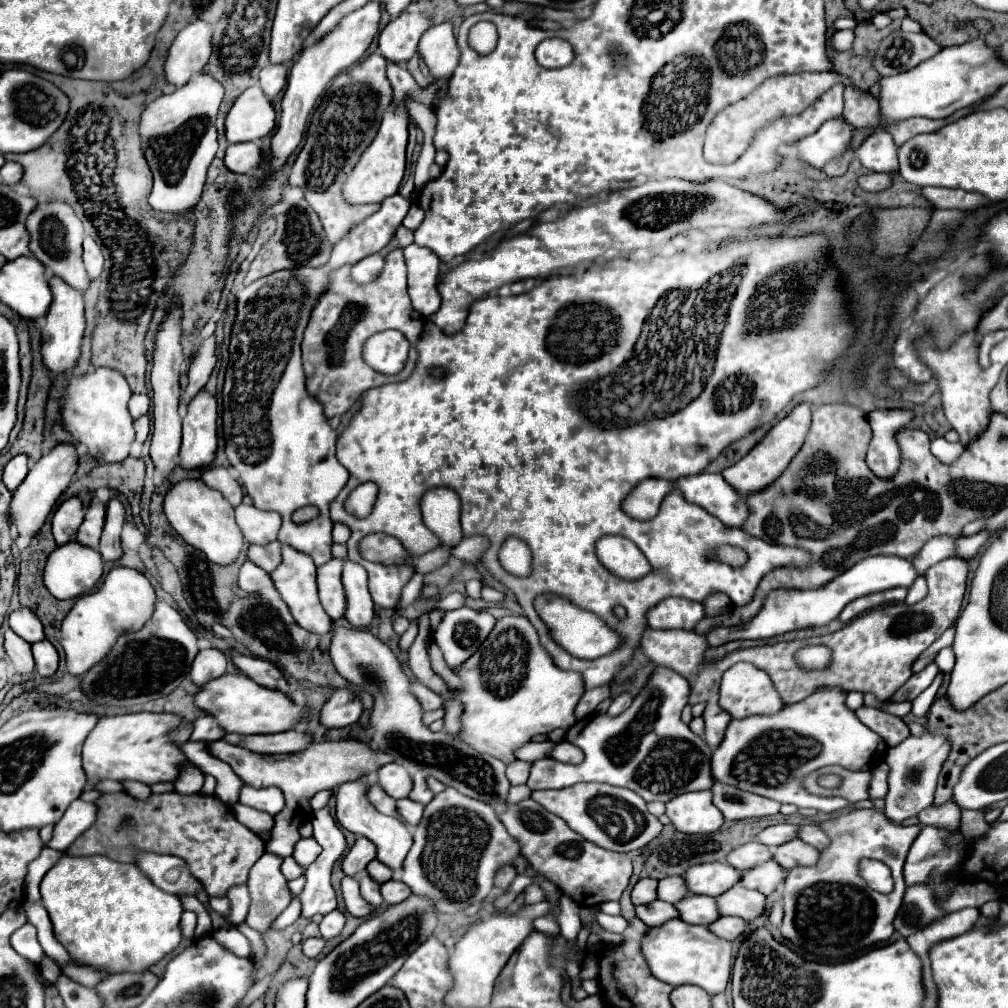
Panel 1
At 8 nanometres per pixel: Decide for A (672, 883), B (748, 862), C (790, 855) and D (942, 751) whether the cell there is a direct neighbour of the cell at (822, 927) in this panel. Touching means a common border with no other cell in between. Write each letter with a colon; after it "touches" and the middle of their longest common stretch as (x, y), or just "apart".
A: apart
B: apart
C: touches (807, 865)
D: touches (890, 818)

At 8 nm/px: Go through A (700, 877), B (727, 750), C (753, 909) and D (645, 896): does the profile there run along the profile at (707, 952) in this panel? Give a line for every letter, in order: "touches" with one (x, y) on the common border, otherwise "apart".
A: apart
B: apart
C: apart
D: apart

